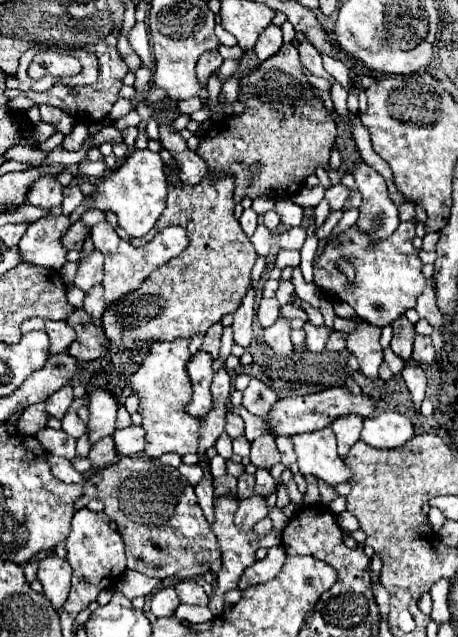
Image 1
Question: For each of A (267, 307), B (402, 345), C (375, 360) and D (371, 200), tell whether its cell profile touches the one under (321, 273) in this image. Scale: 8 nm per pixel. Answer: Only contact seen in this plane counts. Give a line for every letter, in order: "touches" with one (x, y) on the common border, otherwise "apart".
A: apart
B: touches (397, 318)
C: touches (373, 324)
D: touches (371, 237)

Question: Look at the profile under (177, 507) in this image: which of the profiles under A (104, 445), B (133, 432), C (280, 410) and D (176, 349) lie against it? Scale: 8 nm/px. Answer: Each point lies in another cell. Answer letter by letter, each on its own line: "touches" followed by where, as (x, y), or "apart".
A: touches (109, 465)
B: touches (130, 455)
C: apart
D: touches (148, 457)

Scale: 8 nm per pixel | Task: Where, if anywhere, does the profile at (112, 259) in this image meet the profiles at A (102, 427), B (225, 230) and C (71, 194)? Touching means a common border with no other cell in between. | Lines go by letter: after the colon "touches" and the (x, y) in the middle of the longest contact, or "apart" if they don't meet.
A: apart
B: touches (160, 265)
C: apart

